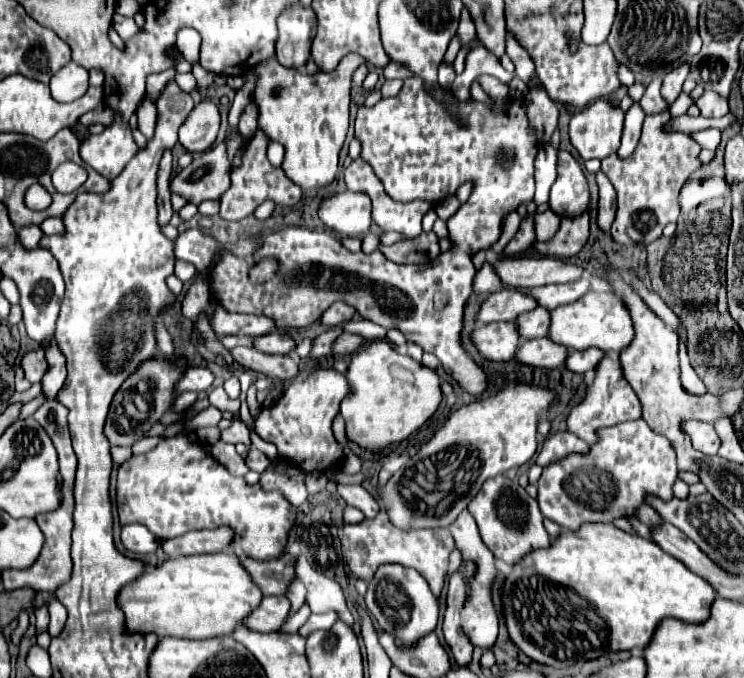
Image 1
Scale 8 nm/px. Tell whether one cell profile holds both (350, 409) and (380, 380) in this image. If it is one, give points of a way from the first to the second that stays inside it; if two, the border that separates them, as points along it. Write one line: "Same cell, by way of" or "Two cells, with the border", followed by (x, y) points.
Same cell, by way of (368, 398)

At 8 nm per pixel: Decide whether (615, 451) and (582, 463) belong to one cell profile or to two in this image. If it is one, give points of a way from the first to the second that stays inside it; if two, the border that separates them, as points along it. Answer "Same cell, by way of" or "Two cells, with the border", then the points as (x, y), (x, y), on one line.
Same cell, by way of (599, 459)

